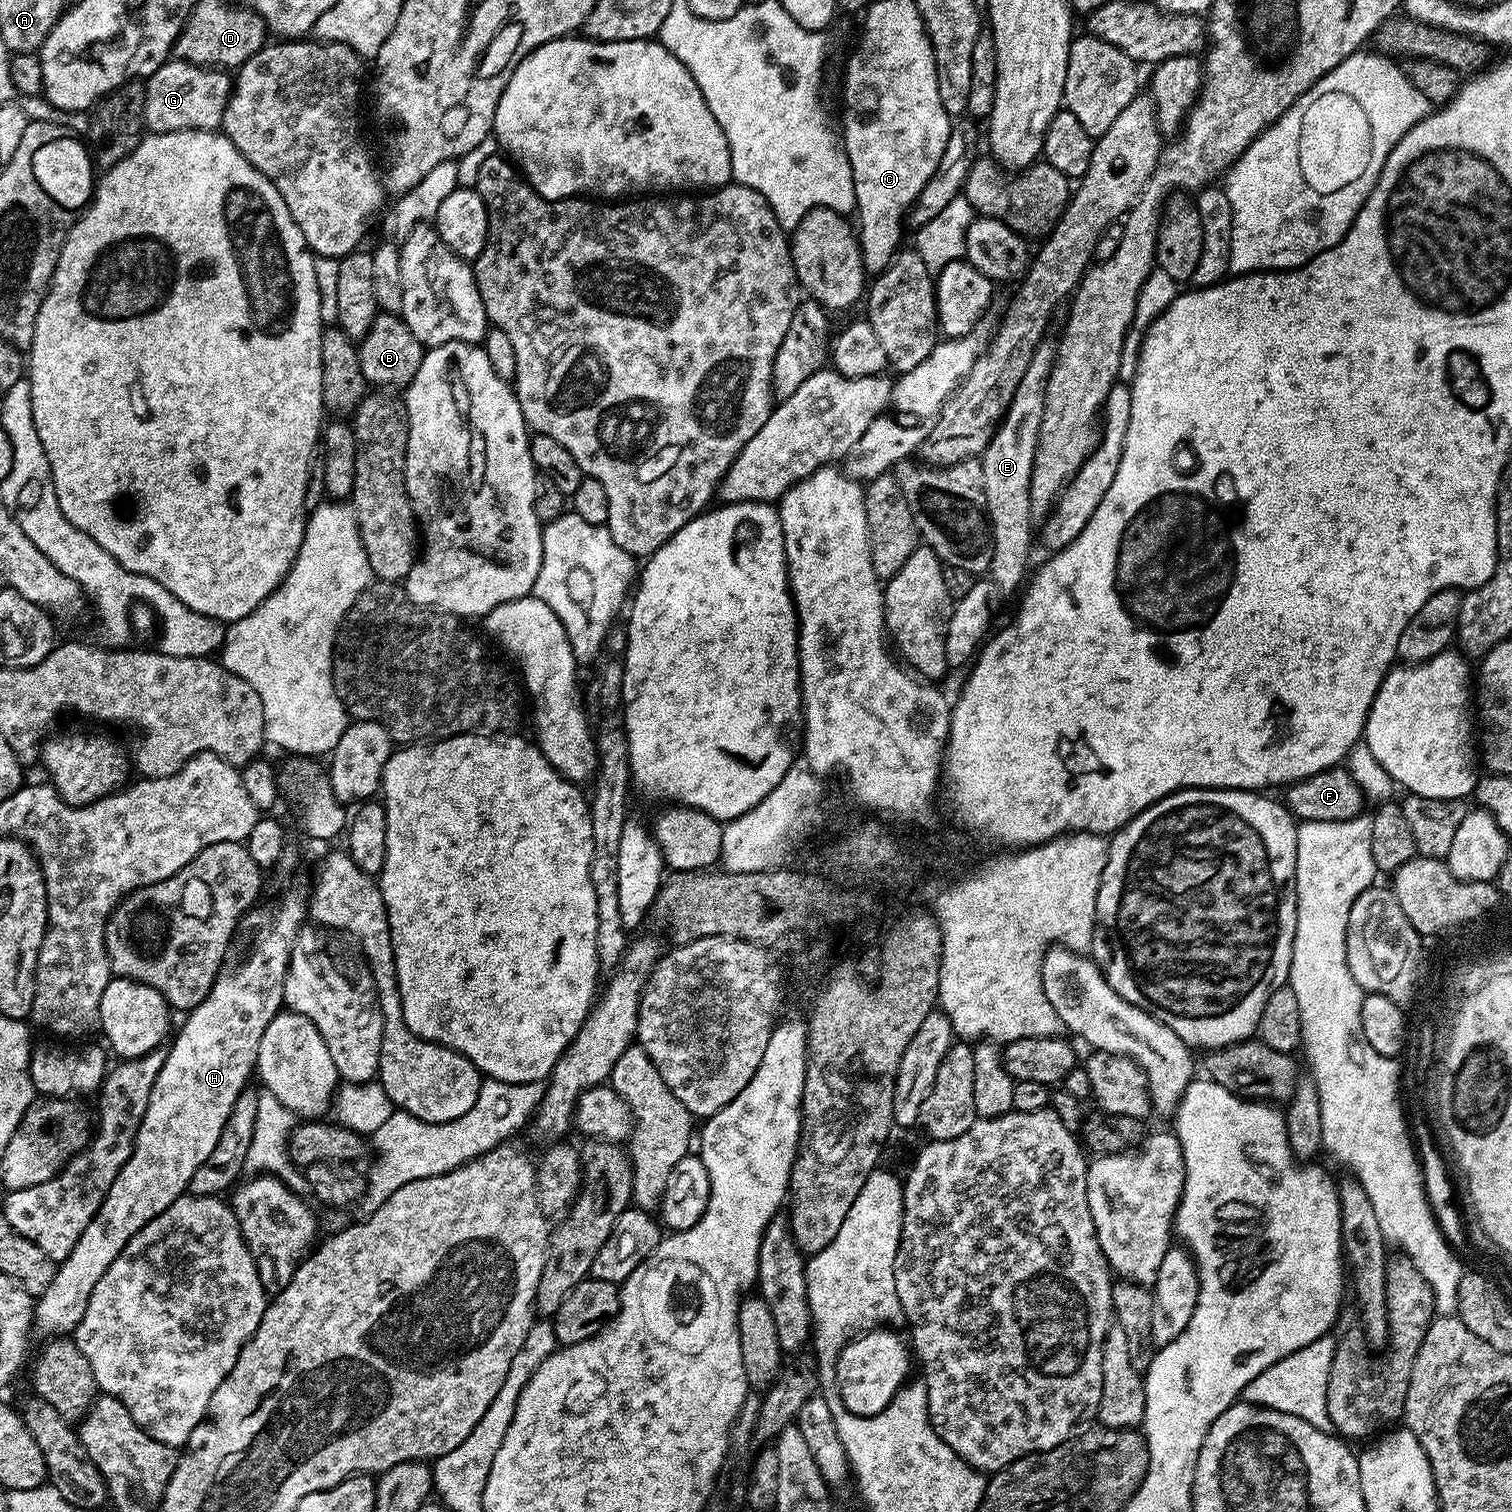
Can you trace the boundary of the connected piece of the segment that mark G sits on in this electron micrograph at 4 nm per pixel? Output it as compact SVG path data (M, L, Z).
M169 59L144 84L145 129L149 133L219 129L233 87L233 77L219 67L200 67L186 60Z

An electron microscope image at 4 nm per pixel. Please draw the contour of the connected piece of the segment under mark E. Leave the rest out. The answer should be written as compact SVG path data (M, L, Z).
M1045 336L1035 347L1034 355L1026 368L1011 404L1004 413L997 429L980 456L983 466L983 496L992 533L991 564L988 576L1000 593L1012 592L1023 585L1028 574L1030 558L1029 482L1036 453L1038 430L1042 422L1042 406L1045 404L1046 385L1050 370L1056 360L1057 341Z

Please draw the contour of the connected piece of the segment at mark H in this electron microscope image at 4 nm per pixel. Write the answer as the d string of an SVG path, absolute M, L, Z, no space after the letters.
M300 888L288 891L275 906L272 914L272 929L256 944L256 949L248 956L248 961L233 976L221 975L210 995L198 1007L191 1009L180 1028L180 1033L171 1041L172 1049L167 1049L162 1070L158 1070L158 1078L154 1082L154 1090L150 1090L150 1102L146 1106L146 1114L142 1118L142 1126L138 1126L138 1134L134 1142L134 1150L122 1166L118 1178L114 1178L114 1186L106 1194L98 1214L82 1230L82 1238L70 1250L66 1259L59 1261L54 1282L50 1282L46 1294L35 1301L36 1328L44 1338L64 1338L75 1333L78 1322L82 1322L82 1314L86 1314L86 1306L90 1302L90 1294L98 1280L122 1254L126 1242L149 1224L158 1214L162 1214L180 1196L188 1192L190 1178L194 1178L194 1170L210 1158L210 1150L218 1146L218 1138L222 1138L222 1130L226 1126L226 1118L230 1118L230 1110L234 1110L234 1102L249 1087L256 1071L258 1062L258 1046L262 1046L262 1034L266 1034L266 1026L274 1022L274 1018L285 1007L284 991L288 967L292 961L292 947L298 938L301 928L308 920L308 894Z

